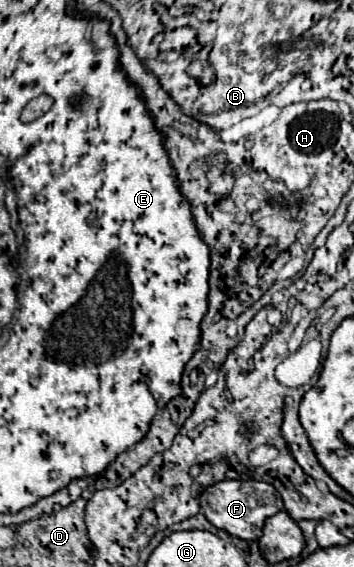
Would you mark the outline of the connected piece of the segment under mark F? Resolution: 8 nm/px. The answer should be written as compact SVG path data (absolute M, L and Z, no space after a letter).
M217 481L215 485L203 489L199 505L207 521L211 521L217 529L227 531L231 537L259 541L263 535L263 521L283 509L283 499L279 497L279 491L265 481Z

